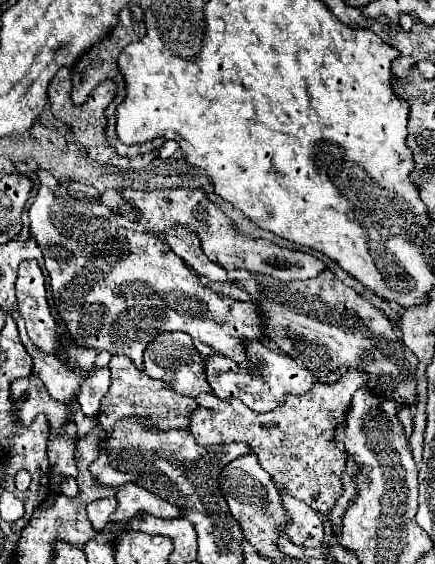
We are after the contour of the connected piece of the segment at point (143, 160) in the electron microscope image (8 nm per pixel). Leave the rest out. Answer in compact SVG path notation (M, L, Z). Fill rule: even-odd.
M147 152L147 154L127 158L129 160L129 170L145 170L151 164L151 160L155 160L155 158L157 158L157 152Z

